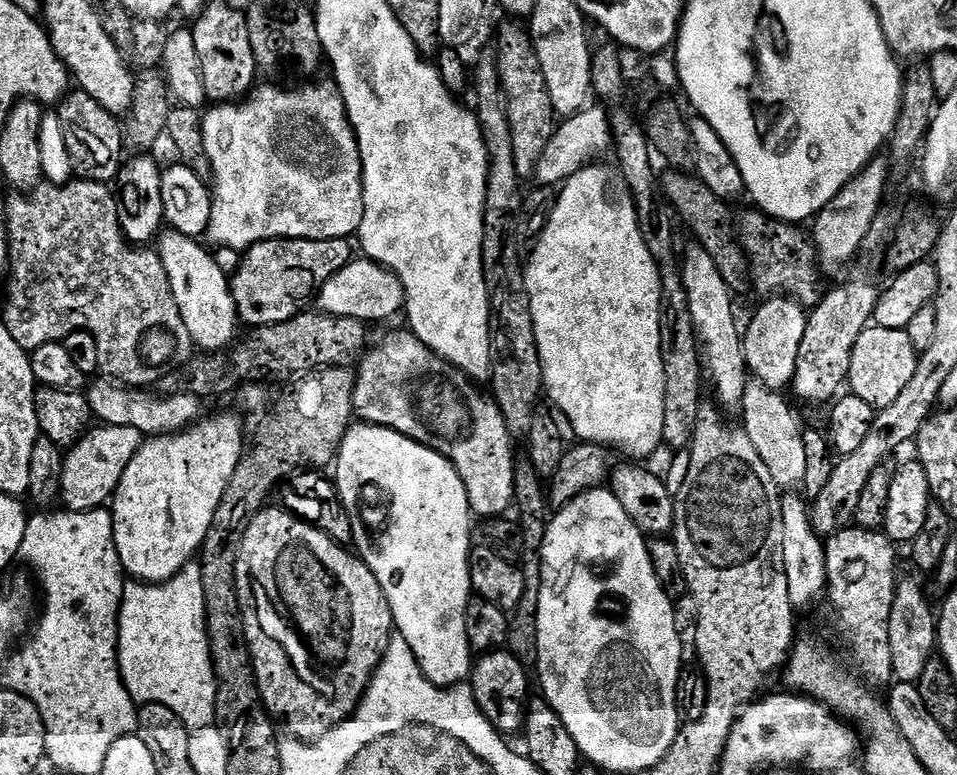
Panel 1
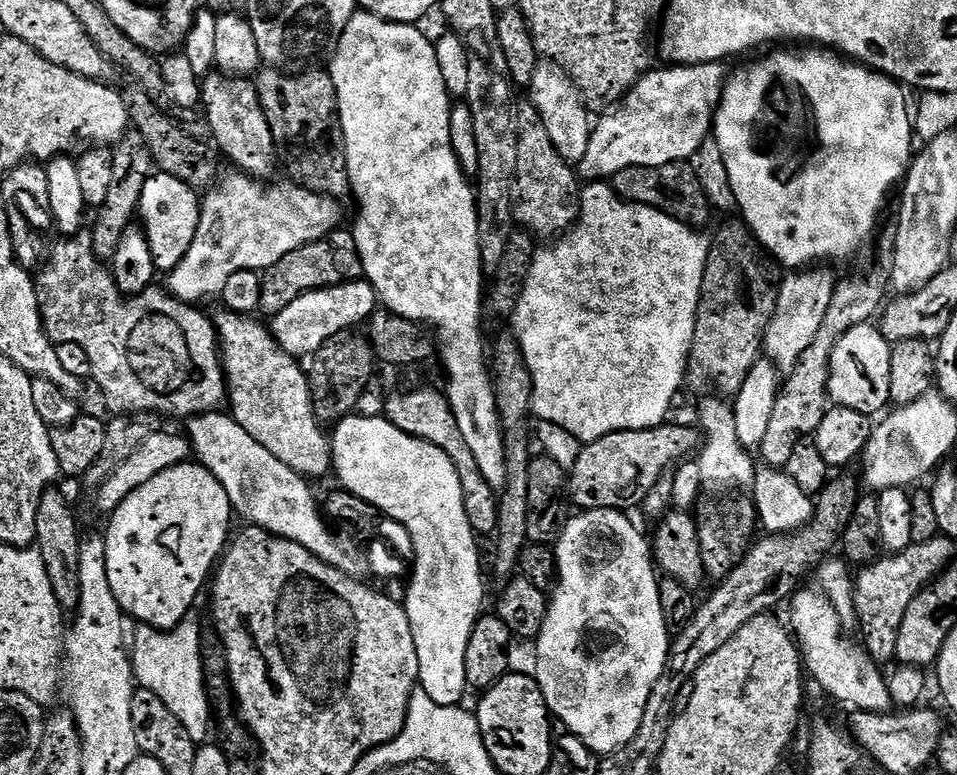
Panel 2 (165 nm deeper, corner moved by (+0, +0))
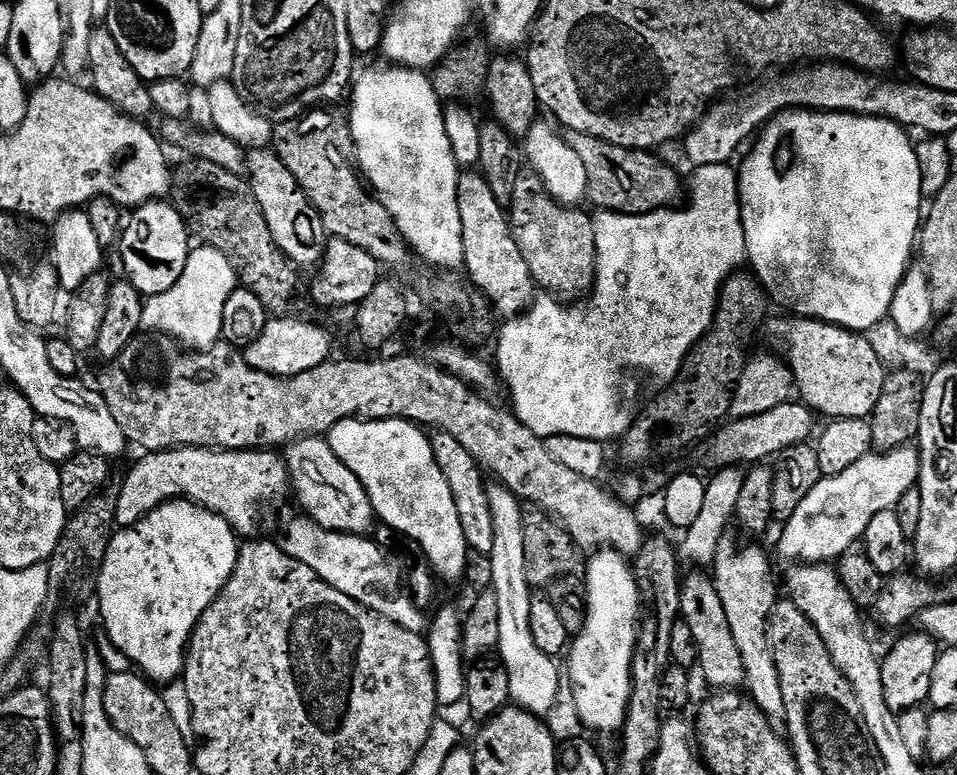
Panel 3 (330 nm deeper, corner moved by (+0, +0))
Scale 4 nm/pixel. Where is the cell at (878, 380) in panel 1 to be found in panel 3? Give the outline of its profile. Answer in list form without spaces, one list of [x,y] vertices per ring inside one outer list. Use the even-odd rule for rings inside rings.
[[[780,314],[777,320],[769,319],[766,329],[776,340],[781,340],[788,347],[786,363],[792,370],[795,391],[799,399],[812,410],[813,413],[824,415],[824,418],[841,420],[842,418],[871,417],[878,400],[882,395],[886,367],[874,352],[867,335],[850,332],[847,328],[840,328],[836,324],[825,324],[823,320],[807,318],[789,318]]]

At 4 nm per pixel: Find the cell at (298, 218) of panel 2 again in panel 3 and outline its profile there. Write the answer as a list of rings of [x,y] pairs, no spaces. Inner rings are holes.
[[[199,247],[189,251],[182,278],[178,278],[178,282],[174,282],[166,294],[147,297],[142,310],[142,329],[171,338],[188,350],[210,348],[221,339],[223,310],[227,299],[238,287],[234,266],[228,263],[225,256],[213,248]]]

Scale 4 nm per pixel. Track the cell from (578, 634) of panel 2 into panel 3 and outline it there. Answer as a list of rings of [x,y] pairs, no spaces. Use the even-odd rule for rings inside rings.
[[[596,550],[591,553],[592,556],[588,560],[588,572],[583,573],[584,585],[588,587],[588,611],[584,613],[584,625],[580,632],[575,633],[574,639],[571,641],[570,647],[566,652],[566,661],[568,660],[568,668],[566,664],[566,680],[572,683],[572,704],[576,707],[576,716],[588,728],[593,728],[596,732],[612,732],[623,729],[624,719],[628,713],[628,703],[632,697],[632,659],[634,658],[634,650],[636,649],[636,634],[638,631],[638,621],[642,616],[642,601],[640,591],[636,585],[636,573],[633,565],[629,563],[625,557],[619,552],[611,550]]]

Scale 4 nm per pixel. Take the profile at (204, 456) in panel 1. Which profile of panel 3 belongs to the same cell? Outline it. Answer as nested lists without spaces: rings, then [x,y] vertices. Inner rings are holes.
[[[169,500],[167,504],[160,504],[150,514],[143,516],[137,524],[129,528],[120,528],[113,536],[110,546],[106,550],[106,558],[102,562],[100,571],[100,586],[98,589],[98,601],[100,600],[100,616],[104,619],[104,632],[108,640],[135,666],[147,679],[153,682],[172,682],[184,671],[184,658],[188,641],[192,639],[192,632],[196,629],[196,623],[202,618],[202,614],[218,598],[218,594],[226,586],[226,582],[232,576],[236,565],[236,559],[240,553],[238,537],[232,527],[218,514],[192,503],[191,500]]]

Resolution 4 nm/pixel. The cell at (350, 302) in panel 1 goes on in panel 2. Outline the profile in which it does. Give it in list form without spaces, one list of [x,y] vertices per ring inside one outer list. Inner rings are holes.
[[[361,278],[353,280],[351,284],[320,288],[316,292],[302,294],[302,298],[294,298],[294,302],[290,302],[290,306],[286,306],[286,310],[282,310],[271,321],[270,331],[282,346],[282,350],[297,358],[308,358],[339,332],[363,325],[377,308],[376,291],[367,279]]]

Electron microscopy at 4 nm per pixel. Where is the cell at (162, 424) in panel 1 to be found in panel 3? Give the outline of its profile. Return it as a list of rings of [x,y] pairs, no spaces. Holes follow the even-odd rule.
[[[299,515],[284,528],[282,547],[287,556],[292,556],[298,562],[310,566],[310,570],[314,570],[318,578],[334,586],[334,590],[346,594],[346,598],[354,598],[354,602],[402,626],[402,630],[419,633],[425,631],[425,609],[419,608],[411,595],[391,596],[384,589],[392,580],[392,568],[388,565],[387,554],[374,541],[368,540],[372,538],[367,535],[351,536],[345,532],[331,532],[309,520],[307,515]]]

